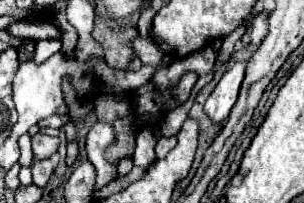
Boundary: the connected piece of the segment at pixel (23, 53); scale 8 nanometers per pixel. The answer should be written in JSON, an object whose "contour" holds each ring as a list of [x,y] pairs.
{"contour":[[[24,38],[21,45],[17,48],[18,57],[20,62],[30,61],[33,58],[35,51],[35,42]]]}

